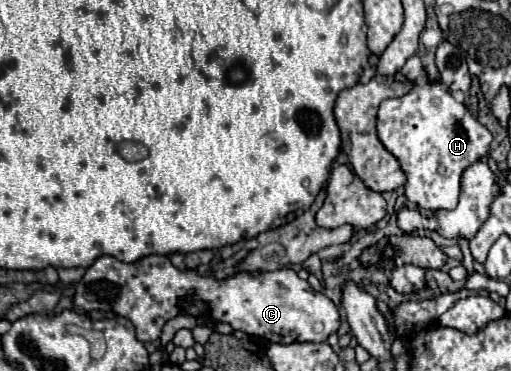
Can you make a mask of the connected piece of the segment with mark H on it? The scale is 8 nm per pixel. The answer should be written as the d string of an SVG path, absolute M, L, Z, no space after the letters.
M426 80L424 84L414 84L414 88L402 98L384 100L378 110L376 128L378 138L382 140L386 150L390 150L400 160L400 166L406 172L408 182L404 186L404 194L412 204L424 210L452 210L460 194L460 174L464 172L464 168L486 156L492 142L492 134L470 114L470 110L466 110L464 104L458 104L444 86L430 80Z

